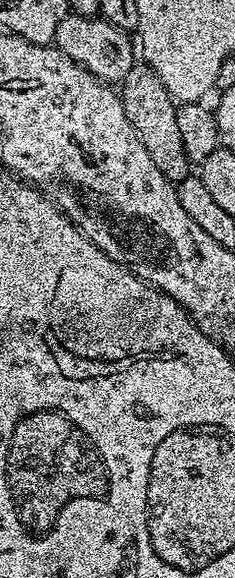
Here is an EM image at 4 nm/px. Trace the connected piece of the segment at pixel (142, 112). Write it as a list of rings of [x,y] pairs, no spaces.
[[[136,61],[135,66],[129,68],[129,76],[122,80],[121,97],[129,124],[133,124],[141,144],[145,144],[145,152],[149,152],[149,160],[157,164],[161,176],[176,184],[192,177],[193,163],[189,156],[185,156],[185,144],[181,144],[181,131],[177,128],[177,103],[165,84],[161,84],[161,76],[157,76],[157,72],[153,72],[153,68],[146,62]]]

